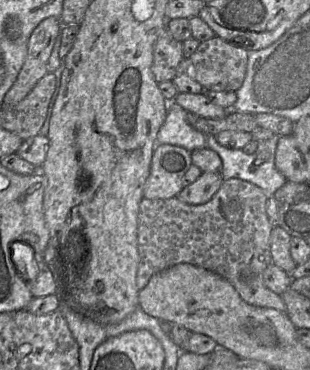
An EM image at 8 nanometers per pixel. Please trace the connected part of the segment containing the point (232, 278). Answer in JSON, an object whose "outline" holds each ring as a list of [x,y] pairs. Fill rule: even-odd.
{"outline":[[[236,178],[224,180],[214,196],[201,205],[187,204],[178,196],[143,198],[137,226],[138,290],[142,290],[154,274],[180,263],[189,263],[225,278],[246,303],[286,312],[282,295],[268,289],[263,279],[265,269],[272,263],[273,227],[266,212],[268,198],[258,186]]]}

